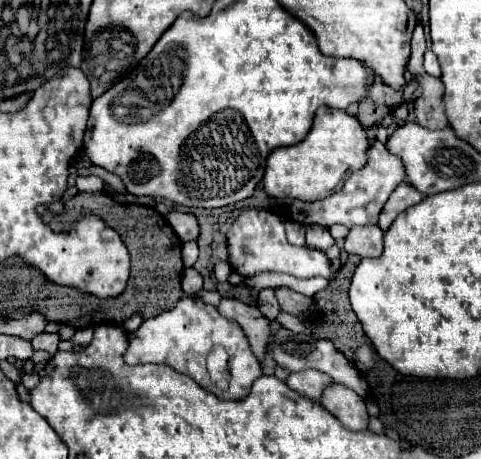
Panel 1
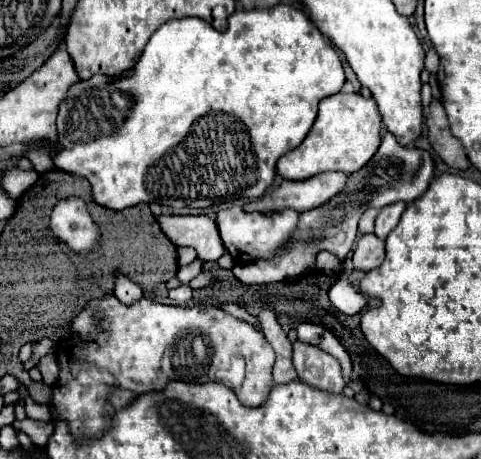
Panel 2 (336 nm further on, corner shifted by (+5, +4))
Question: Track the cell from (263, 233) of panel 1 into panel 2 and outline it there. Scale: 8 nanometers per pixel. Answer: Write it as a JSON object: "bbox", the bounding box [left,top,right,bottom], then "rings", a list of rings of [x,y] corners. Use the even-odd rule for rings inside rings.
{"bbox":[216,205,298,263],"rings":[[[240,205],[230,209],[218,211],[216,217],[218,231],[226,251],[232,255],[234,263],[250,263],[258,259],[272,259],[284,247],[298,227],[298,213],[296,211],[280,211],[276,215],[260,215],[260,213],[246,213]]]}

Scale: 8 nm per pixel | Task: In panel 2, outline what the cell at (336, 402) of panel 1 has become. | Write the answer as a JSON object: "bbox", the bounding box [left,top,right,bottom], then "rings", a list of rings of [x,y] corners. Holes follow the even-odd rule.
{"bbox":[294,341,346,393],"rings":[[[296,341],[294,343],[294,367],[298,379],[310,387],[316,387],[326,393],[342,393],[346,383],[342,379],[340,363],[320,351],[318,347]]]}

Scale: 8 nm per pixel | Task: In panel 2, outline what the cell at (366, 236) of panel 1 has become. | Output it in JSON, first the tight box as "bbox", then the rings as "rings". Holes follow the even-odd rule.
{"bbox":[352,233,384,271],"rings":[[[374,233],[362,235],[356,243],[356,249],[352,253],[354,269],[360,271],[372,271],[384,261],[384,241],[378,239]]]}

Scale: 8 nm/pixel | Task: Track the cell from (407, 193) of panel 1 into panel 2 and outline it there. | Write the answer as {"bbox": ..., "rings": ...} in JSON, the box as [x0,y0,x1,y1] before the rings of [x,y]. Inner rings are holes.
{"bbox":[374,201,406,239],"rings":[[[402,201],[392,203],[392,205],[386,205],[386,207],[378,213],[378,217],[376,217],[376,229],[374,229],[374,235],[378,235],[380,239],[386,239],[388,233],[398,225],[404,207],[406,207],[406,203],[402,203]]]}

